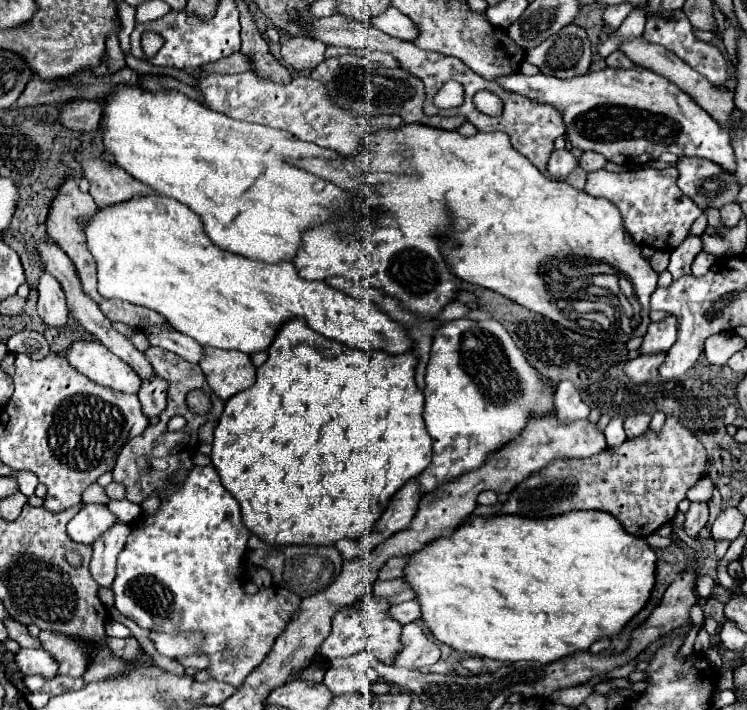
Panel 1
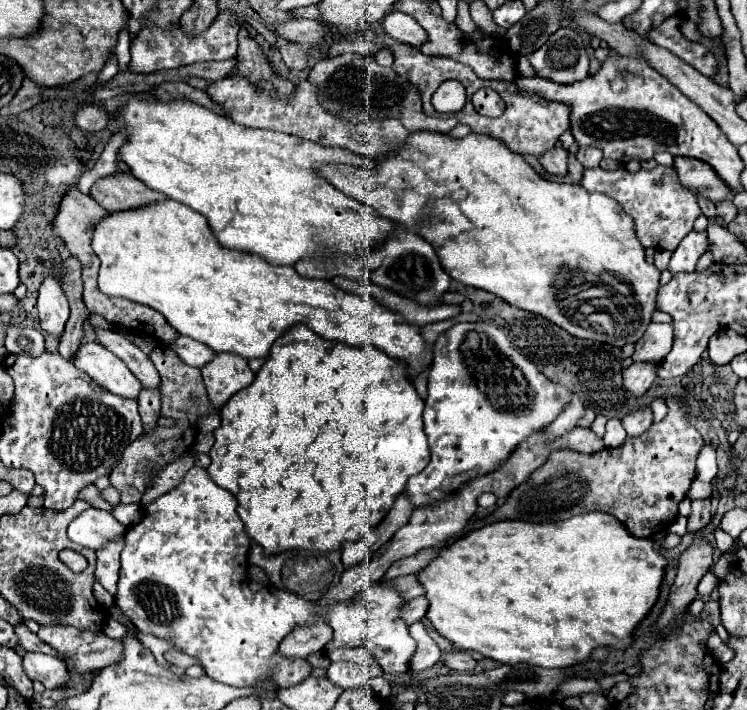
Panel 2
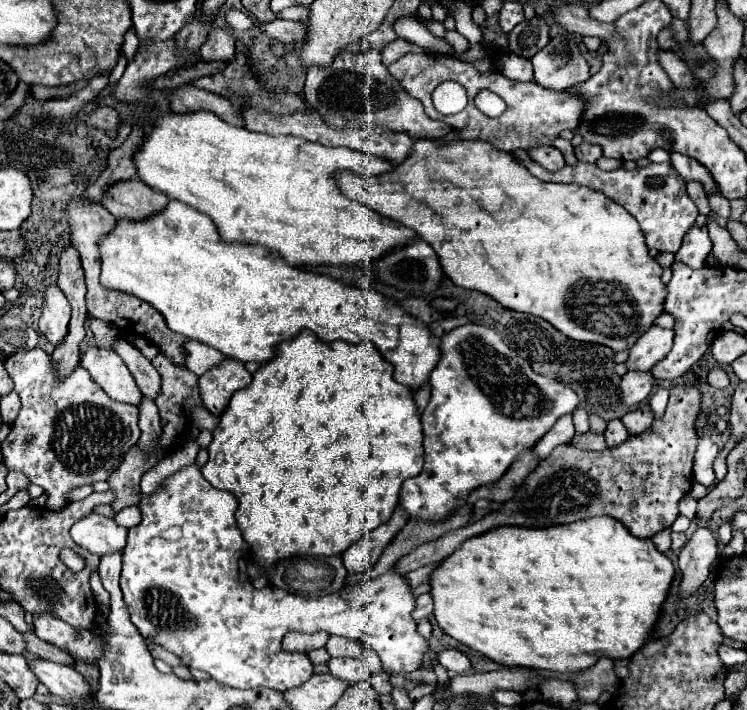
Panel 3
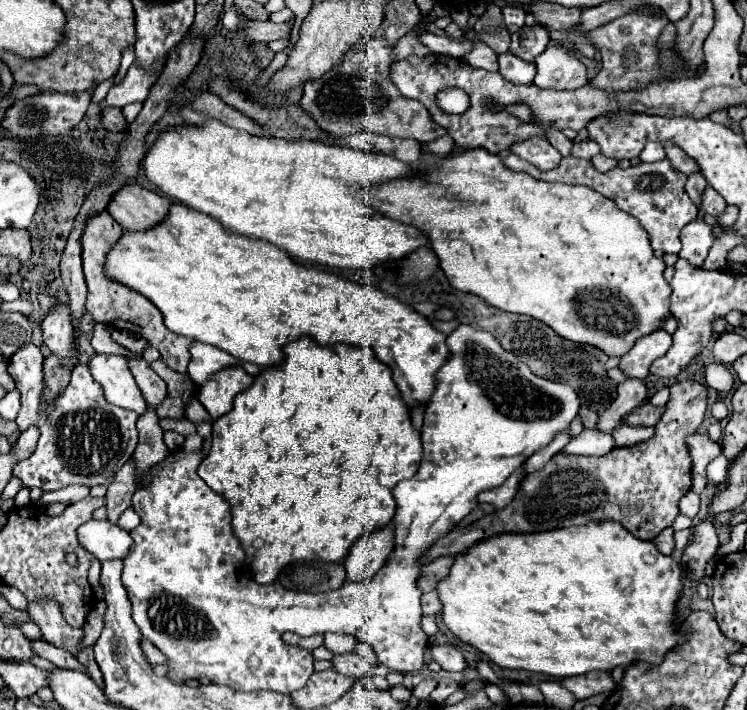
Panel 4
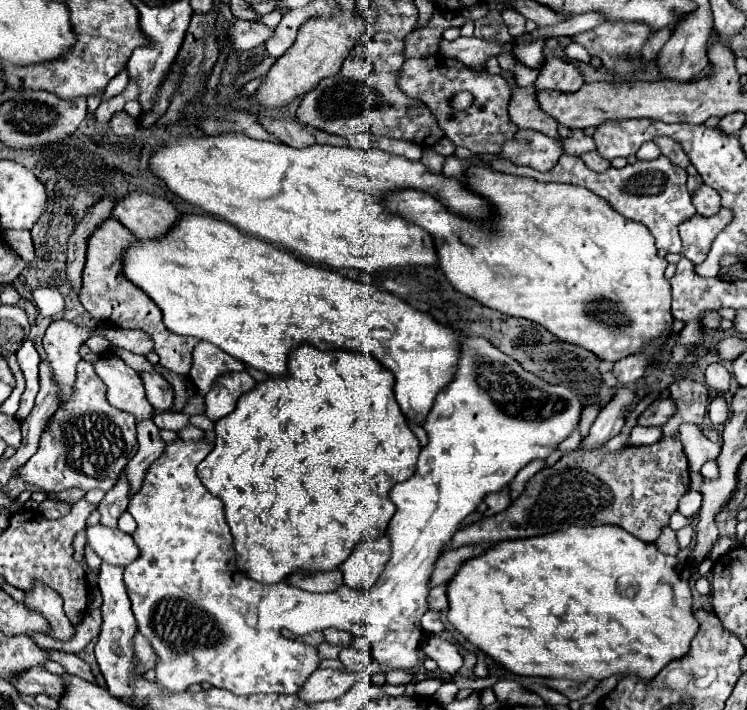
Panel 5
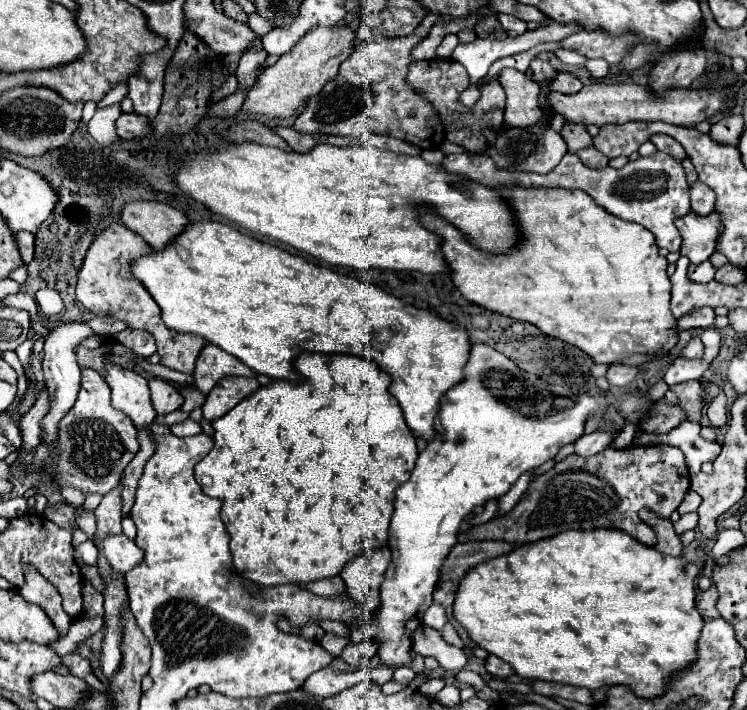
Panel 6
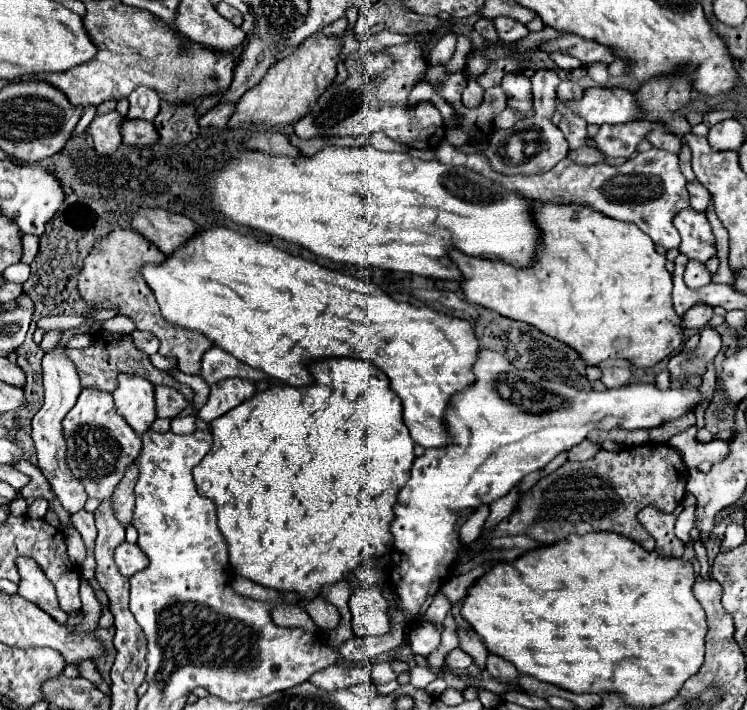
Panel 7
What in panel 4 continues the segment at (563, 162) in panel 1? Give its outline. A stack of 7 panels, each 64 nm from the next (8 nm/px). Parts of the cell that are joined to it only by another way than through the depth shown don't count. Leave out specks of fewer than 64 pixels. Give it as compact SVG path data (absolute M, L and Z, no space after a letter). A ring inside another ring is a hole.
M530 136L526 140L520 140L512 144L512 154L518 158L534 164L540 170L552 170L560 164L560 152L542 136Z

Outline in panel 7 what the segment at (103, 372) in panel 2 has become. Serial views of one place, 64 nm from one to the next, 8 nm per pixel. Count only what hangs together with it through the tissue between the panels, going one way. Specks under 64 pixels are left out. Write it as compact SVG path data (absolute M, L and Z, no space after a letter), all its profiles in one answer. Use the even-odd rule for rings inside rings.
M120 376L118 388L112 392L118 414L136 434L146 432L156 420L154 384L140 376Z

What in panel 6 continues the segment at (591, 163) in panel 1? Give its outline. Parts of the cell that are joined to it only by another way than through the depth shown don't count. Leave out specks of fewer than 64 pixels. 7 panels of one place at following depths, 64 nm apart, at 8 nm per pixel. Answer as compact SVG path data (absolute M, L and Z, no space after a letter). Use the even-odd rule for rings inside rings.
M566 122L562 128L562 136L568 144L568 152L576 154L582 148L592 146L592 136L586 132L584 124L574 124L574 122Z

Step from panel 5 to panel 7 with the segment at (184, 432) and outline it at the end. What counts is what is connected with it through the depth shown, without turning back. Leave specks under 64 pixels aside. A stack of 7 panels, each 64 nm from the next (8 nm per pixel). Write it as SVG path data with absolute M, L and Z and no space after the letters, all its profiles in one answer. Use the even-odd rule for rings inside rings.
M178 416L178 418L172 418L172 432L174 434L192 434L196 430L194 426L194 416Z

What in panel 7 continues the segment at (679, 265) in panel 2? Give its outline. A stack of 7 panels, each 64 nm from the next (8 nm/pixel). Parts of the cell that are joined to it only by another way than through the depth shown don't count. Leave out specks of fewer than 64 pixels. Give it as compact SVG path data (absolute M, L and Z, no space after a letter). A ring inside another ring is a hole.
M684 208L684 210L680 210L680 212L674 216L672 222L674 222L674 226L676 226L676 230L680 232L680 238L682 238L682 242L680 242L680 246L678 246L678 250L680 250L682 254L686 254L688 258L696 258L698 262L706 262L706 260L710 260L712 256L716 256L714 234L712 234L710 222L708 222L708 218L706 218L704 212L694 212L692 208Z

